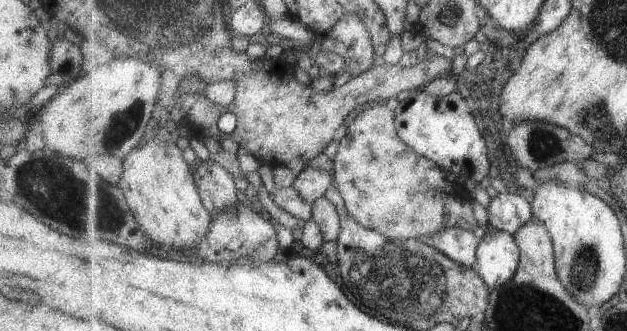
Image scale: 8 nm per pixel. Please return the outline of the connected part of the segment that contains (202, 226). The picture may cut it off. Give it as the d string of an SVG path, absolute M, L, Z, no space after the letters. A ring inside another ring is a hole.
M152 139L149 142L142 141L137 147L129 149L129 153L123 160L123 173L118 186L126 193L131 211L141 225L143 233L151 241L159 243L166 249L183 251L183 249L192 249L195 245L199 245L210 232L212 213L204 204L198 182L195 181L194 173L191 172L189 163L183 157L183 151L175 143Z

